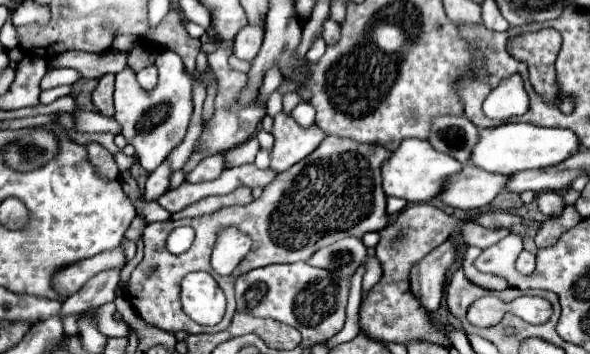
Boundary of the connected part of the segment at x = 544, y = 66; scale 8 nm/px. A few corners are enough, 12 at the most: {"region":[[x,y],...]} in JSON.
{"region":[[554,29],[520,35],[510,53],[528,63],[534,91],[562,113],[574,101],[558,91],[554,61],[560,35]]}

